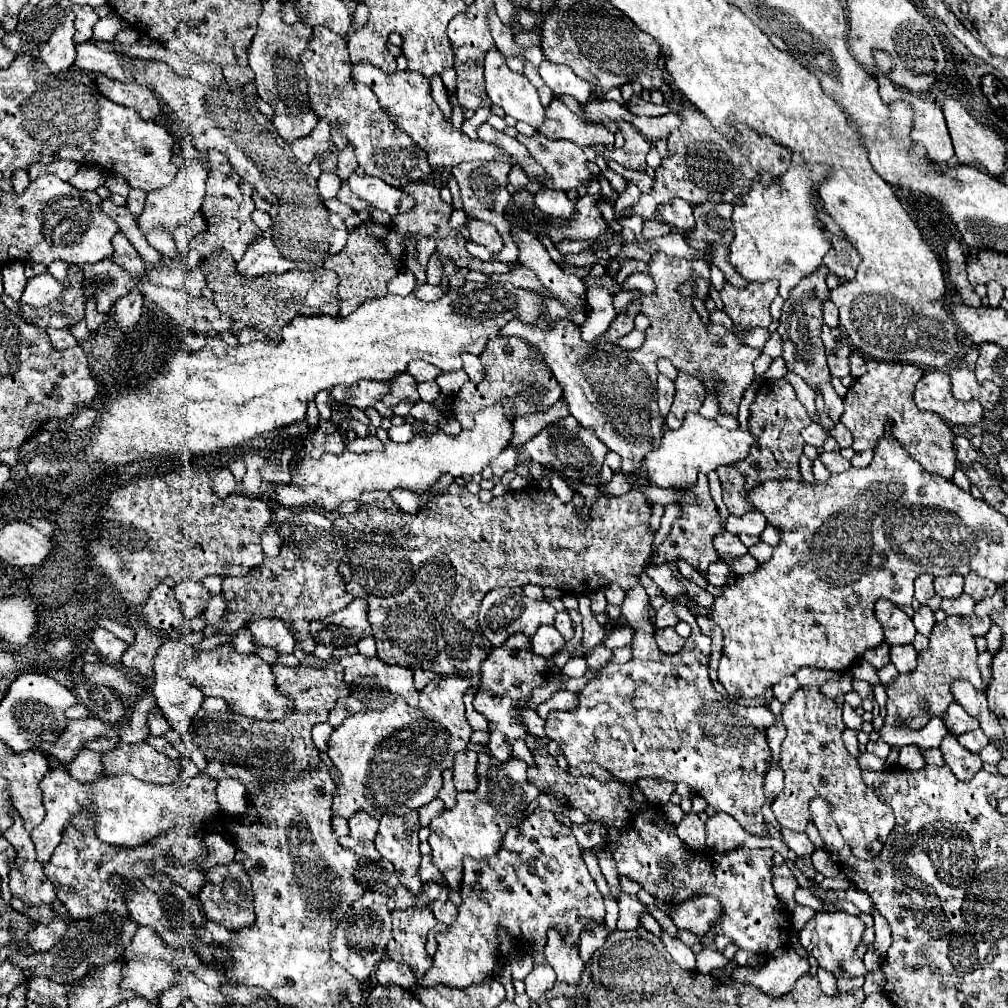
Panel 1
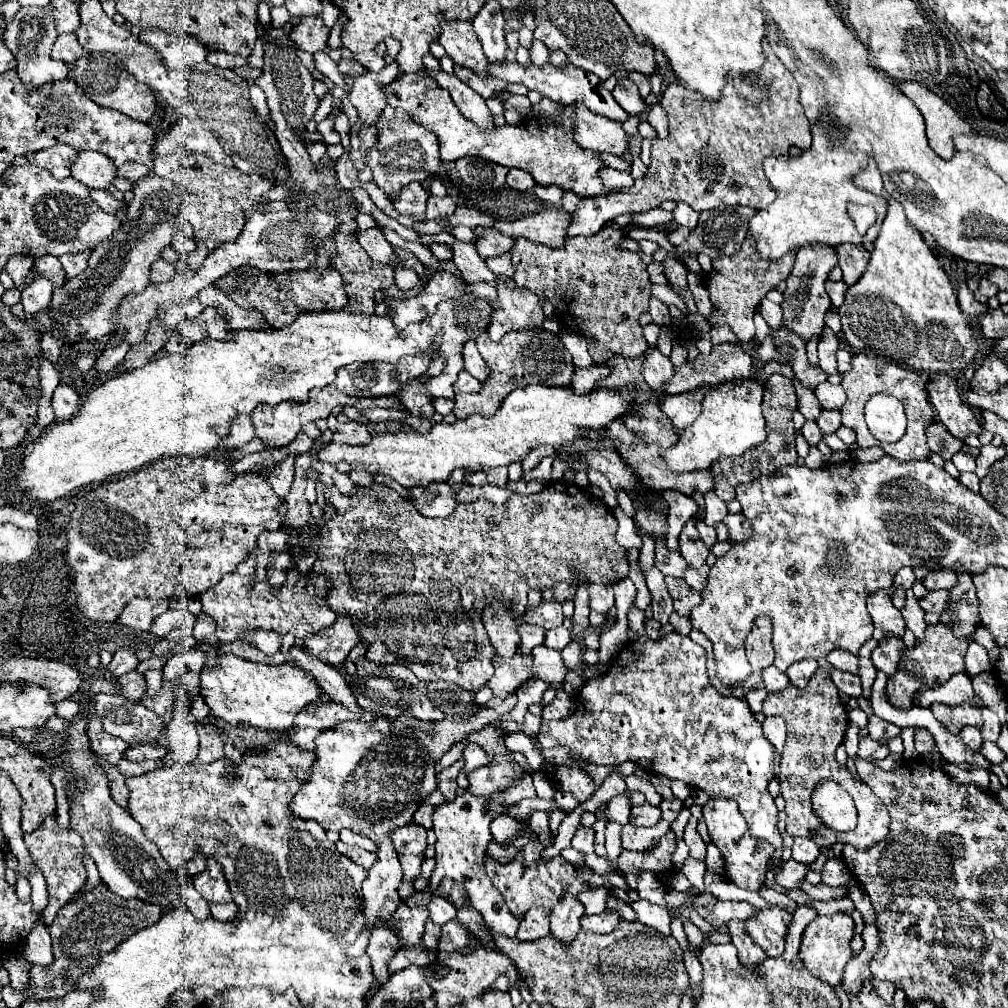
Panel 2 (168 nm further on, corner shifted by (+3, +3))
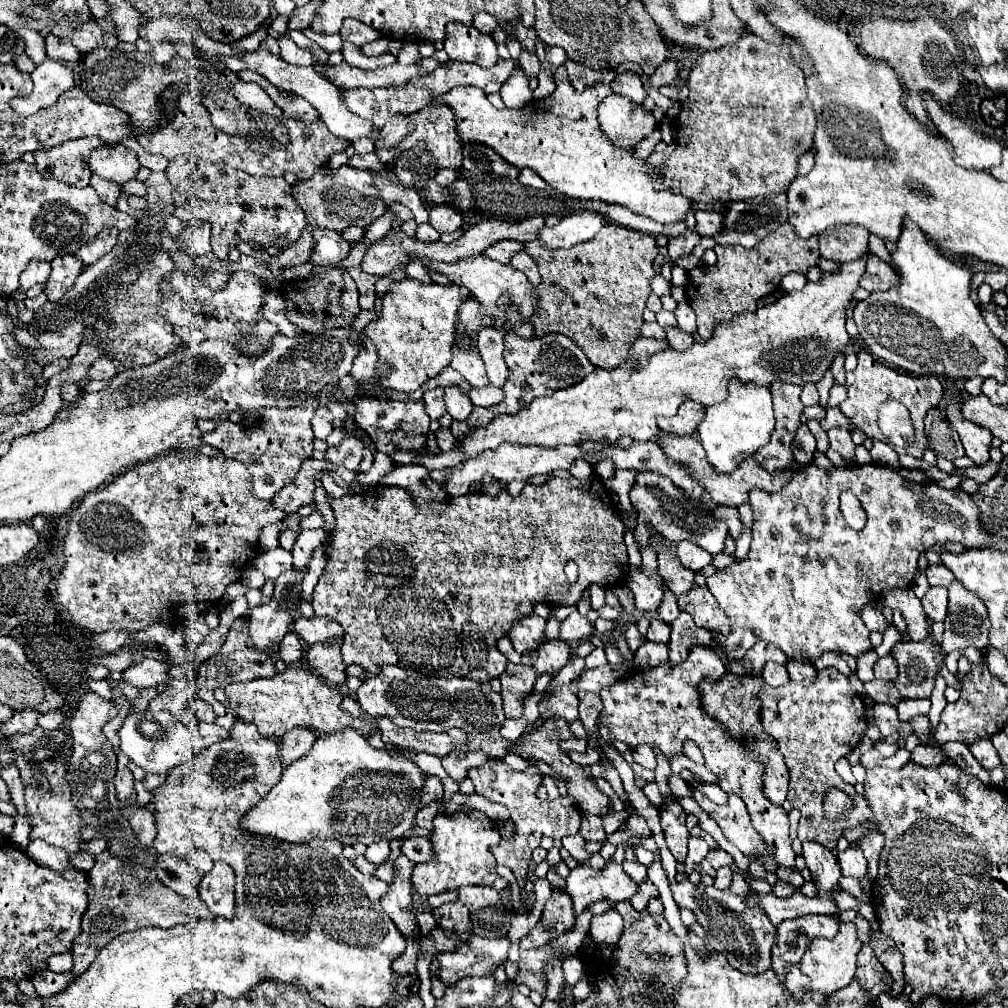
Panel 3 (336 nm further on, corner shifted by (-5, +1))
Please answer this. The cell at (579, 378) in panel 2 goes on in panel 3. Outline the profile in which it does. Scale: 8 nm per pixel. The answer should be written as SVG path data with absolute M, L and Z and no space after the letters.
M639 337L633 343L633 349L629 349L628 358L630 358L636 365L645 365L647 359L657 353L657 351L665 351L671 349L667 339L645 339Z

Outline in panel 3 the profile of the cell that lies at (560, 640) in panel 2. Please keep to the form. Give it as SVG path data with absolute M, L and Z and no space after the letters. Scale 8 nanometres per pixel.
M547 641L537 649L533 667L537 675L557 675L561 667L567 665L571 649L565 641Z

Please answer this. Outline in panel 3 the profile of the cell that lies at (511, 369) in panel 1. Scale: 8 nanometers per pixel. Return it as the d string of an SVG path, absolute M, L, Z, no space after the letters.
M509 331L505 337L505 363L511 369L511 377L503 387L505 399L499 405L493 405L487 409L475 407L467 423L475 427L485 427L495 415L517 413L519 409L525 409L535 397L553 395L557 389L565 389L597 369L569 337L559 333L551 333L541 339L523 339L515 331Z

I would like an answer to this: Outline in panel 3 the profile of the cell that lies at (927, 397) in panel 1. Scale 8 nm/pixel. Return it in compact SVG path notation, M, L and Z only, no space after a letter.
M957 401L947 405L947 419L957 429L959 439L961 439L961 443L965 447L965 455L975 465L985 465L989 461L989 447L991 447L991 439L993 439L991 431L967 421L961 415L961 409L959 409Z

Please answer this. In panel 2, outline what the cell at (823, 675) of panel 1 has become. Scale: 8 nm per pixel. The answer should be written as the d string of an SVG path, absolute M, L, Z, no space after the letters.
M811 659L801 661L801 663L793 663L793 667L789 667L789 671L787 671L787 677L791 679L791 683L795 687L805 687L807 681L811 679L811 675L817 671L817 667L819 667L817 661L811 661Z

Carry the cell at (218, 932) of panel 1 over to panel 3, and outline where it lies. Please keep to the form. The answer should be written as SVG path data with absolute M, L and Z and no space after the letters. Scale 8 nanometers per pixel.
M157 855L155 861L157 861L155 871L163 885L169 885L183 897L199 897L197 885L201 877L195 867L191 867L177 855Z

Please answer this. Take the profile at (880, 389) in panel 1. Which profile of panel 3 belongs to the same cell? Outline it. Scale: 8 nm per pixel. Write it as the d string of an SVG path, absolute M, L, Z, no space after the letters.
M861 349L857 357L859 357L857 369L847 373L847 385L845 385L847 387L847 399L839 405L841 411L853 421L853 425L857 429L865 431L865 435L869 439L881 439L881 431L879 431L879 425L877 425L877 409L879 409L879 405L885 403L885 401L891 401L891 399L897 399L897 401L905 403L905 407L909 409L913 427L915 427L915 441L907 449L901 449L901 453L907 453L907 455L913 455L913 457L921 459L923 451L927 449L927 437L923 433L925 413L933 405L939 405L941 395L943 395L939 379L937 377L913 377L913 375L899 373L899 371L887 367L887 365L877 363L865 349Z

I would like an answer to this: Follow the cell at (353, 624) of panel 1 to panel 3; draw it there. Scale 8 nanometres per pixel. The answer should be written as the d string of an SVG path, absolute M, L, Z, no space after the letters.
M341 641L333 645L311 645L305 653L307 667L323 677L327 685L345 683L345 663L341 659Z

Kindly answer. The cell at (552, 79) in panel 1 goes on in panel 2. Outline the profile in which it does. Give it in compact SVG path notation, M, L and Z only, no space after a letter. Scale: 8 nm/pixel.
M533 41L529 53L531 53L531 63L533 63L533 65L545 67L545 65L549 63L549 49L547 49L541 41Z

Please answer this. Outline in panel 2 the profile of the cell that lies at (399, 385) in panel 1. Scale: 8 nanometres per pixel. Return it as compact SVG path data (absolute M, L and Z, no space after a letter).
M417 379L409 381L409 391L403 389L399 391L399 403L411 413L411 415L421 415L421 417L433 417L435 409L431 405L431 395L421 387Z

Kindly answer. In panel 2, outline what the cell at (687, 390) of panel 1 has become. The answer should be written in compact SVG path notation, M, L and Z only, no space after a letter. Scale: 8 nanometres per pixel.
M693 389L687 393L679 393L679 395L667 395L661 403L661 409L671 419L673 427L677 431L683 431L701 413L703 397L705 397L703 389Z

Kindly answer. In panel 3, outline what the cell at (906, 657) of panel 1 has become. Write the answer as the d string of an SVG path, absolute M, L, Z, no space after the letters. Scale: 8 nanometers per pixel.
M887 655L887 657L881 657L881 659L875 663L873 671L875 671L875 677L877 677L877 679L893 681L893 679L897 677L897 663L893 661L891 655Z

